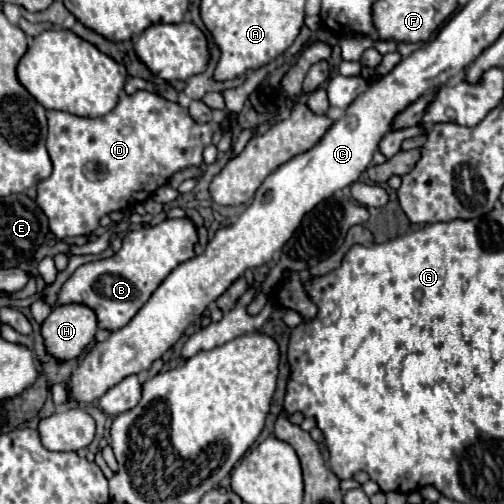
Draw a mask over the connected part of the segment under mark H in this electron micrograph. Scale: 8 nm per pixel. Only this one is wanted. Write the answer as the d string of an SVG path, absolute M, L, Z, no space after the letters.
M84 304L54 306L50 316L42 324L46 350L58 360L80 356L82 350L94 340L96 330L96 314Z

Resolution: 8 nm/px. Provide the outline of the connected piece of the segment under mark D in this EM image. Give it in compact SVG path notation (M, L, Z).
M146 90L134 92L132 96L122 92L116 108L100 118L78 118L68 112L50 110L46 148L54 170L50 178L38 184L36 202L48 216L50 230L58 238L88 236L98 228L98 220L102 216L146 202L174 172L202 164L202 152L208 144L212 144L212 132L214 128L210 124L196 122L180 104L168 102Z

